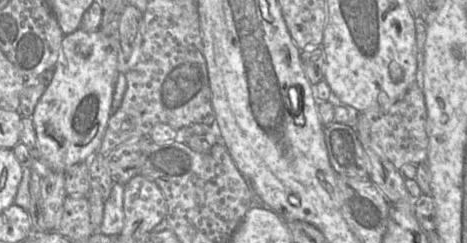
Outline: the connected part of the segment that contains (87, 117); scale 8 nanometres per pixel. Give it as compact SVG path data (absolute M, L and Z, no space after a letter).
M82 27L64 35L52 80L46 86L31 116L41 160L47 167L58 172L65 172L76 163L87 162L88 164L90 158L97 152L112 115L113 93L120 72L118 55L119 41L117 35L108 36L100 29L86 31Z

